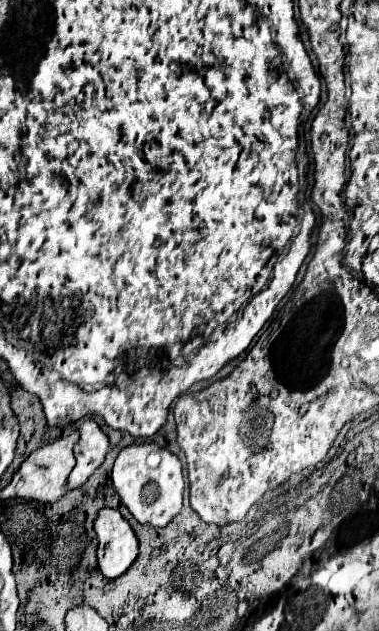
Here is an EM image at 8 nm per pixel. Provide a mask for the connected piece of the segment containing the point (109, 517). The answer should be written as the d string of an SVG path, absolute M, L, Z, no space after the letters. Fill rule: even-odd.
M101 509L95 519L99 539L99 569L107 579L123 575L139 555L139 541L129 521L117 509Z

